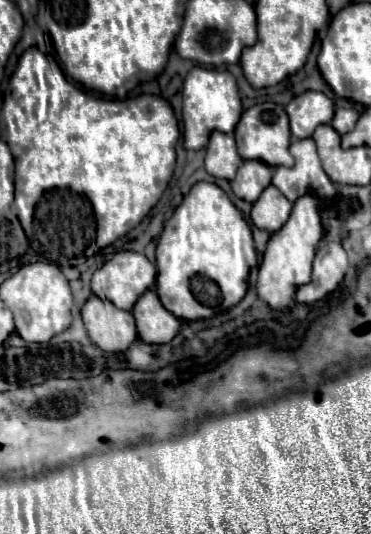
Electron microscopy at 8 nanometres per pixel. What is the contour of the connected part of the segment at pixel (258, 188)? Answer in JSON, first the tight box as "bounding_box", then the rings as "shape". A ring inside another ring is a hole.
{"bounding_box":[232,161,272,201],"shape":[[[244,161],[242,169],[238,169],[238,177],[232,181],[232,191],[236,197],[244,201],[256,201],[272,181],[272,167],[262,161]]]}

